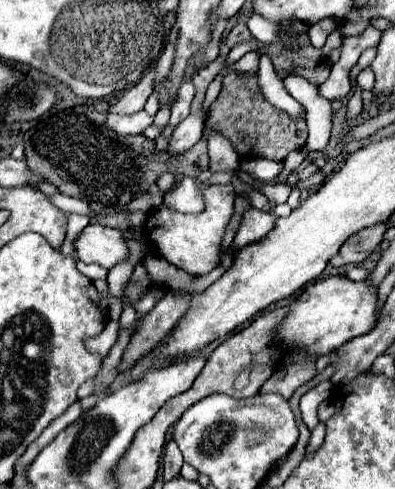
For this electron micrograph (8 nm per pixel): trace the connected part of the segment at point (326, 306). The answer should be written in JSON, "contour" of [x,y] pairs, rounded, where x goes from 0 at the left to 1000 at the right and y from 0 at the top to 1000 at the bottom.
{"contour":[[[846,564],[785,581],[754,609],[744,609],[729,622],[729,642],[699,667],[704,683],[694,683],[694,691],[704,691],[704,699],[719,699],[734,716],[775,716],[780,728],[805,732],[861,712],[871,699],[891,695],[896,687],[916,687],[937,679],[947,663],[952,663],[952,593],[937,589],[927,577],[886,577],[871,564]]]}

